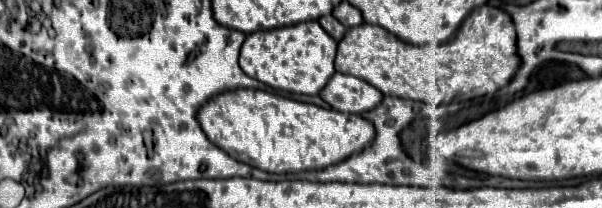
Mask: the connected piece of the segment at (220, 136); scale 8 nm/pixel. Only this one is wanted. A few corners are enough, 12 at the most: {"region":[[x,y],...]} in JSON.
{"region":[[263,90],[199,108],[207,138],[275,174],[323,170],[375,138],[363,116]]}

